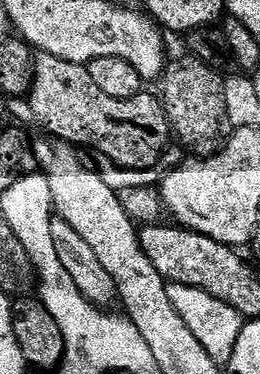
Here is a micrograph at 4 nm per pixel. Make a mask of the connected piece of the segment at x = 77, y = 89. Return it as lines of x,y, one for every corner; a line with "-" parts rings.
40,51
35,56
35,80
31,83
29,101
31,100
31,112
35,115
36,122
48,132
44,132
48,137
80,149
89,148
92,153
111,159
117,167
154,169
167,148
167,139
172,139
173,133
162,99
158,95
150,96
149,92
144,90
138,96
124,100
109,98
109,94
105,94
94,84
86,64
69,62

